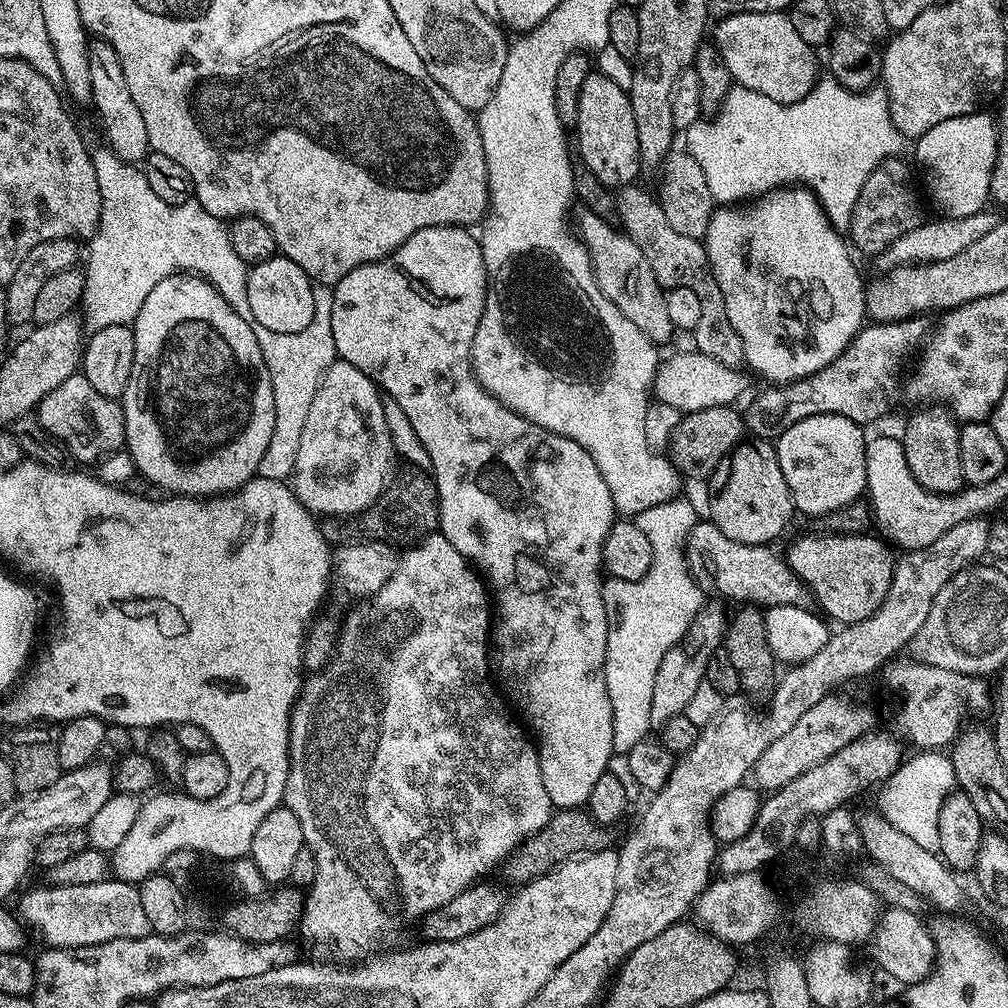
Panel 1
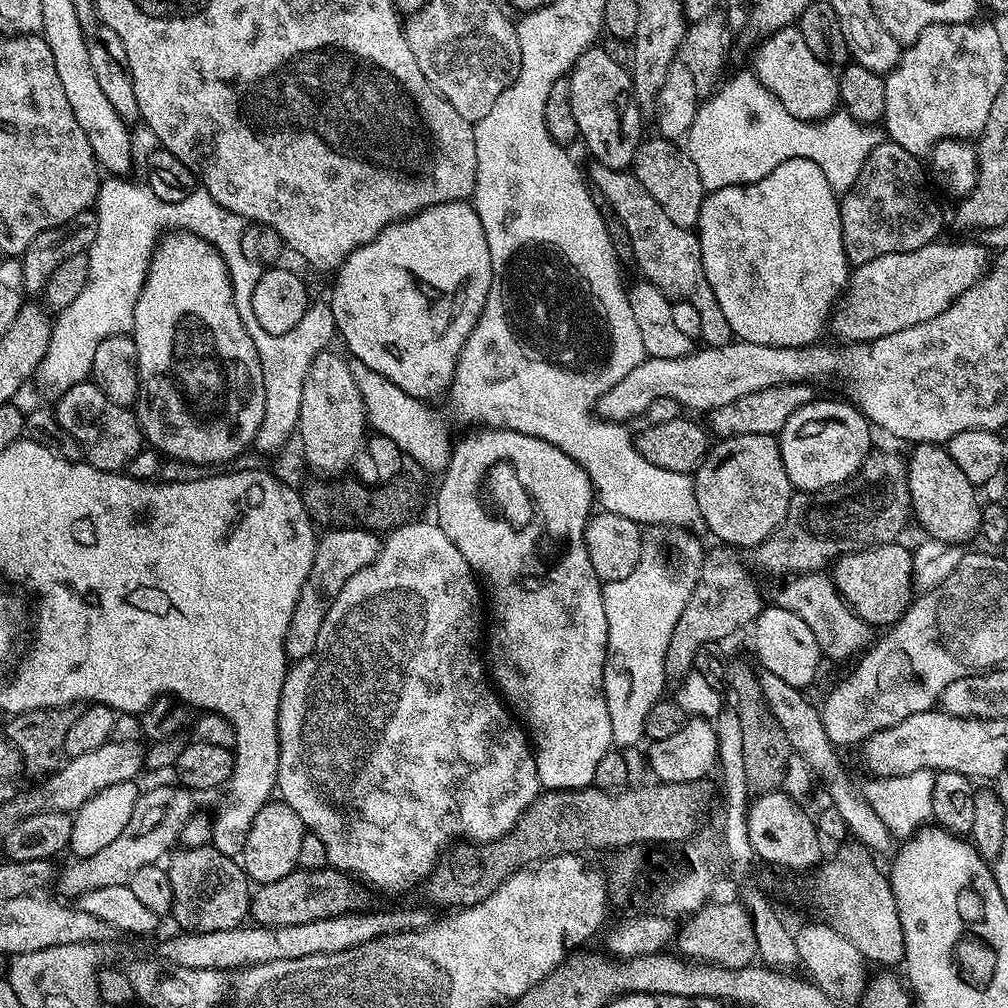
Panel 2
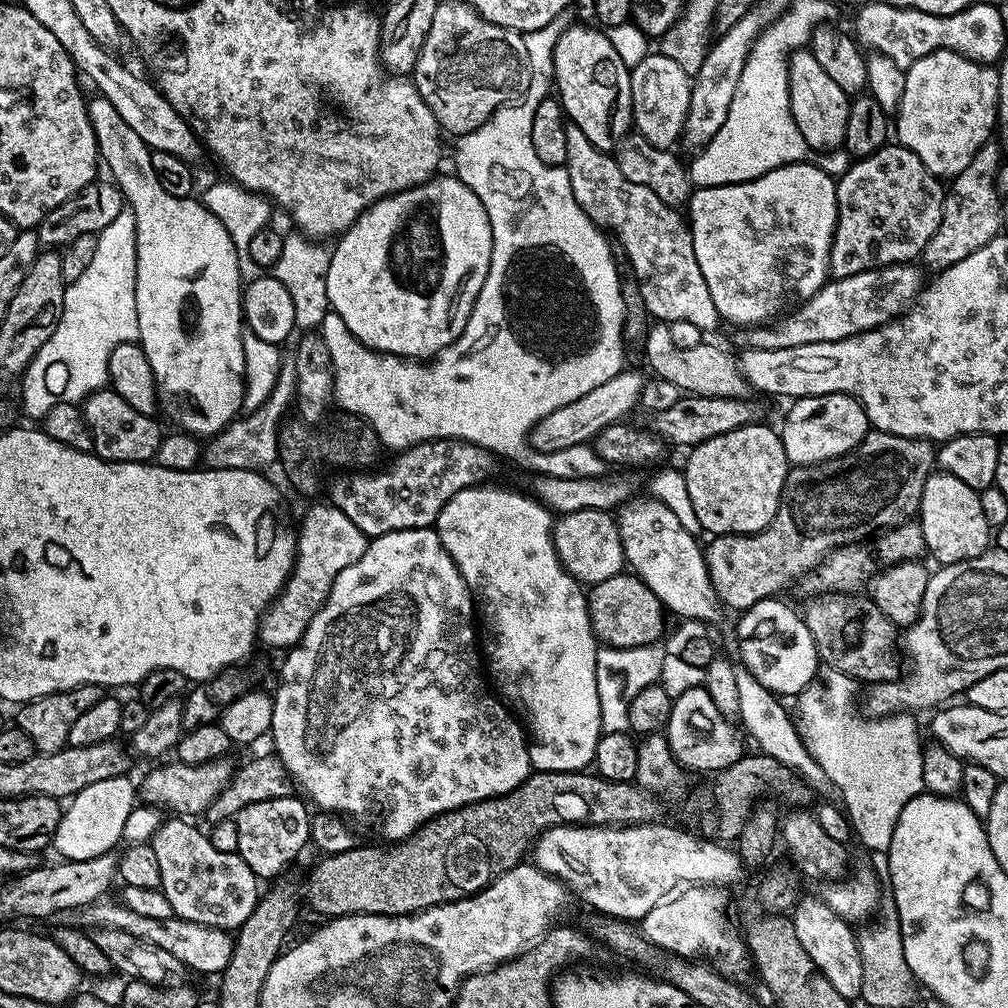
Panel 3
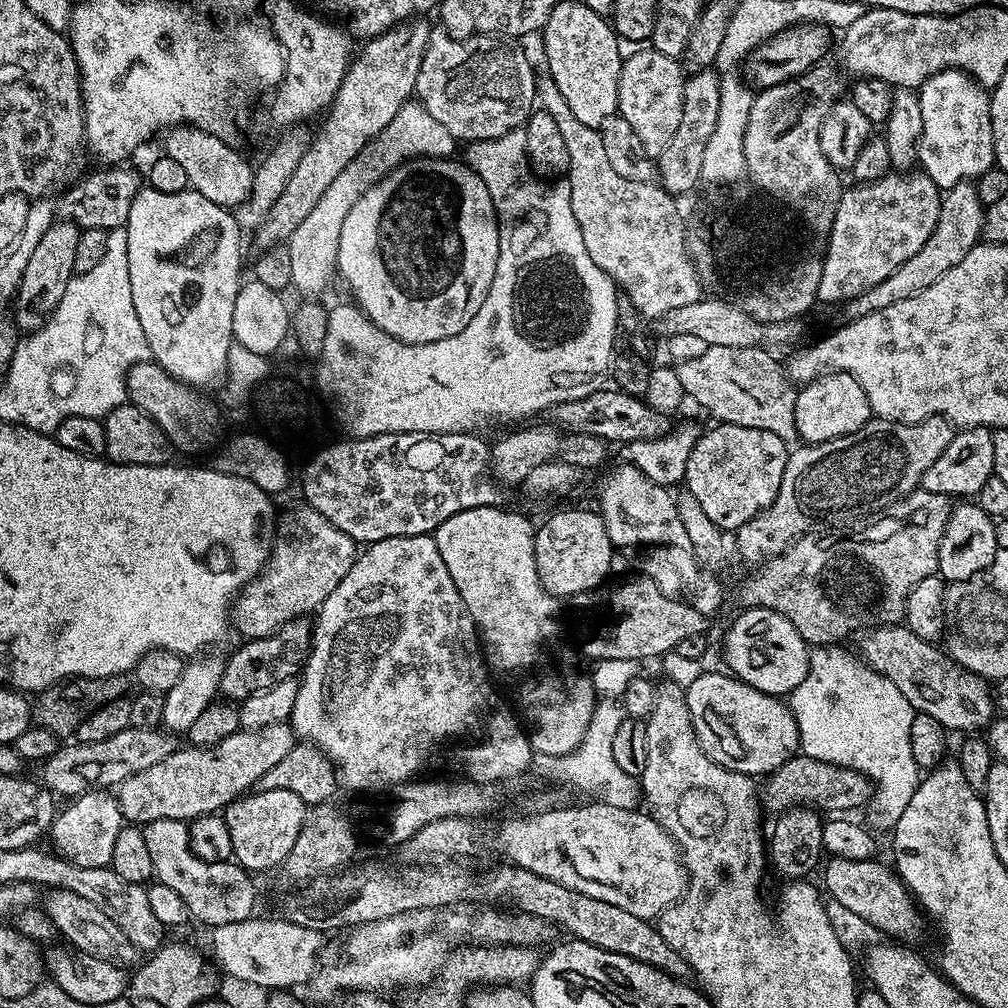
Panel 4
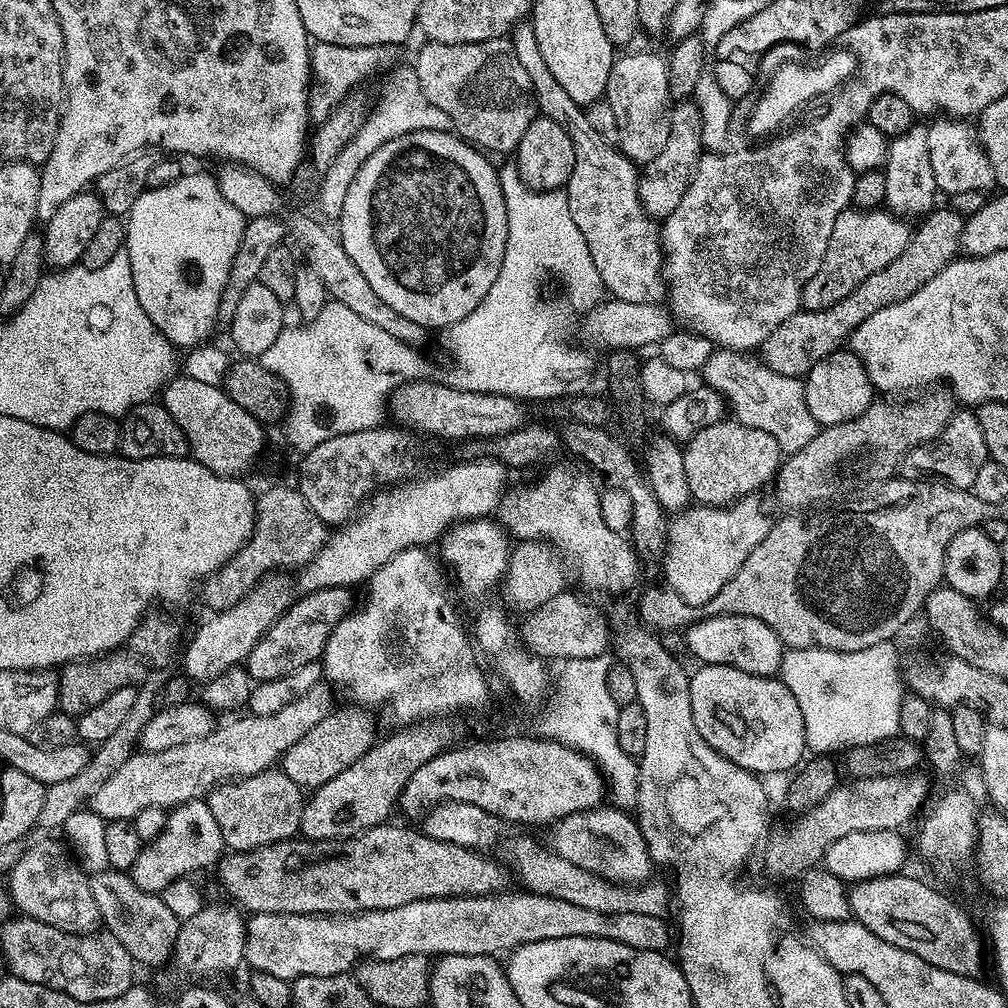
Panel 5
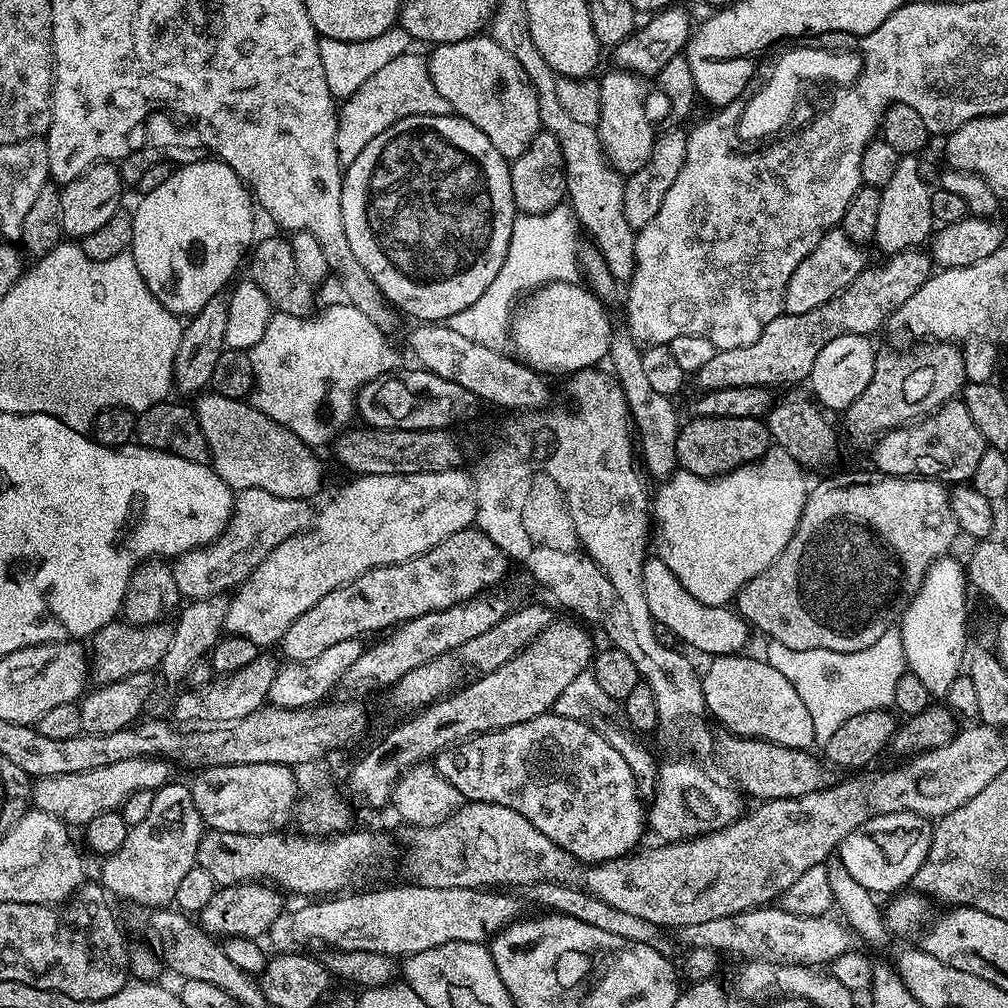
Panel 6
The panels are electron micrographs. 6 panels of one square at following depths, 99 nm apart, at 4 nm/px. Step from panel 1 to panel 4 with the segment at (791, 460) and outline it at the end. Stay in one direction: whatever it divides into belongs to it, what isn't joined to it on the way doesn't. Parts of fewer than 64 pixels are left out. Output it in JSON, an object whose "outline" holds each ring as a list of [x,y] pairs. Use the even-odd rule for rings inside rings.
{"outline":[[[825,372],[797,391],[794,422],[797,437],[805,444],[817,444],[830,438],[854,434],[854,430],[858,430],[871,419],[873,414],[870,398],[866,398],[866,390],[858,386],[849,372]]]}

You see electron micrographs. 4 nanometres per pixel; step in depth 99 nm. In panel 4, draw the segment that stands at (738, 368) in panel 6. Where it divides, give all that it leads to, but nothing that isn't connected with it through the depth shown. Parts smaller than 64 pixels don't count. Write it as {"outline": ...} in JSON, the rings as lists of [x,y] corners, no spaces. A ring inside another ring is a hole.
{"outline":[[[965,182],[947,189],[940,198],[938,226],[934,226],[934,234],[930,234],[926,246],[922,246],[922,250],[918,250],[914,258],[906,258],[906,262],[902,262],[902,266],[898,266],[898,270],[894,270],[890,278],[878,282],[878,286],[870,286],[870,290],[848,300],[843,305],[845,317],[848,320],[856,320],[859,316],[865,316],[874,310],[894,306],[894,302],[902,302],[902,298],[910,298],[910,294],[926,290],[926,286],[942,278],[942,274],[946,274],[950,266],[958,266],[958,262],[962,262],[962,258],[966,258],[966,254],[970,254],[970,250],[974,250],[974,246],[981,243],[985,207],[978,198],[975,183]]]}

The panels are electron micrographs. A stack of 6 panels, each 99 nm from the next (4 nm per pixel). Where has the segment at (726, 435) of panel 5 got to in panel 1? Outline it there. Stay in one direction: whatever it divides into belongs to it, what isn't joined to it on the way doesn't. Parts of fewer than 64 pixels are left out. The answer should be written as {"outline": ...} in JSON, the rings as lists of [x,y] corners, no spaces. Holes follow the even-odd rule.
{"outline":[[[748,438],[739,443],[732,451],[724,456],[707,481],[708,512],[713,524],[726,534],[726,538],[734,538],[734,542],[743,544],[771,545],[775,536],[784,532],[784,527],[794,517],[794,505],[790,486],[786,486],[786,477],[782,475],[782,466],[778,466],[778,454],[775,443],[759,438]]]}

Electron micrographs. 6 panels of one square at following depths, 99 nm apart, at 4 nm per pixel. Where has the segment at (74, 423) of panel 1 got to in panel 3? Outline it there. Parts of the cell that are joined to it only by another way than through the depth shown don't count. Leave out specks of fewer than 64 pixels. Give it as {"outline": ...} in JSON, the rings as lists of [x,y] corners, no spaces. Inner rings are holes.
{"outline":[[[101,390],[92,392],[83,401],[82,411],[84,421],[90,430],[92,438],[92,452],[110,462],[138,462],[147,464],[155,461],[156,451],[160,446],[162,431],[156,418],[134,410],[117,392]]]}

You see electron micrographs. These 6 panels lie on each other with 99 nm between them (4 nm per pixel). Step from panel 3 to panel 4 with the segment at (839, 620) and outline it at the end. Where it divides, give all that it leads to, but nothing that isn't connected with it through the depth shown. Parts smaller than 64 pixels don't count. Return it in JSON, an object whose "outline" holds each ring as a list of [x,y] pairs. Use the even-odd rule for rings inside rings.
{"outline":[[[900,622],[873,627],[865,631],[863,636],[864,641],[858,652],[864,663],[869,664],[875,672],[881,672],[886,678],[890,678],[890,682],[894,682],[894,686],[898,686],[898,690],[906,694],[906,702],[910,702],[910,706],[917,712],[938,718],[938,722],[946,730],[980,730],[992,723],[994,692],[989,681],[983,676],[967,672],[943,647],[937,646],[933,641],[918,638],[918,634],[914,634]]]}

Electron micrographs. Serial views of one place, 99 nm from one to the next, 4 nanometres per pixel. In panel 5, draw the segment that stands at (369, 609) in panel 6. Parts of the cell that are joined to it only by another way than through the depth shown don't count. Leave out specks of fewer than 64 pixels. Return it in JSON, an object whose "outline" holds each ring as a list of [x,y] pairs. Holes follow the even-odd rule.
{"outline":[[[351,587],[319,588],[316,592],[306,592],[293,599],[288,609],[258,642],[258,646],[250,650],[246,667],[253,681],[277,680],[302,670],[302,666],[317,663],[323,657],[334,626],[338,626],[338,622],[342,622],[342,618],[354,607],[352,592]]]}

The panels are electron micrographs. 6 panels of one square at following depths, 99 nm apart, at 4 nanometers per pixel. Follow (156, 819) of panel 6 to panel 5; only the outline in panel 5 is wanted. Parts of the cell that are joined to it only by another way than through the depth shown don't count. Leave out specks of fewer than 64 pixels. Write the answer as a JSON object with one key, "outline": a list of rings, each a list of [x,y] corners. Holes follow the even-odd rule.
{"outline":[[[191,800],[169,811],[161,837],[155,841],[154,846],[145,847],[140,852],[138,861],[130,870],[130,875],[132,881],[142,890],[160,894],[170,882],[185,879],[196,874],[192,872],[202,868],[215,867],[225,852],[222,830],[207,801]]]}

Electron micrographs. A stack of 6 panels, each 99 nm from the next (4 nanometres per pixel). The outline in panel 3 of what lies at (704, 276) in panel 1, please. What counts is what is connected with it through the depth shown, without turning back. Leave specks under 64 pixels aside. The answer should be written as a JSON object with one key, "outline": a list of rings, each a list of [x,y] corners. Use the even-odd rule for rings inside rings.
{"outline":[[[574,123],[568,124],[566,130],[566,162],[563,167],[570,174],[570,186],[574,190],[574,198],[582,210],[605,233],[614,237],[615,243],[624,251],[636,280],[640,283],[640,296],[644,299],[644,308],[657,321],[671,322],[685,320],[694,322],[704,333],[712,334],[716,327],[722,324],[718,310],[714,306],[714,298],[710,298],[710,290],[706,286],[706,278],[702,278],[702,266],[698,266],[698,258],[694,258],[694,242],[689,221],[677,209],[671,208],[654,190],[646,190],[646,186],[638,186],[618,170],[615,155],[598,150],[582,130]]]}

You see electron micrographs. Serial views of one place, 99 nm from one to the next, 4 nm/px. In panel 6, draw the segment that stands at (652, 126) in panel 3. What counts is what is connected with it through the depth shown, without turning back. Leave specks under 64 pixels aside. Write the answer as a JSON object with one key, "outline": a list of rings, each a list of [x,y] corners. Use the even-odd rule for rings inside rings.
{"outline":[[[611,70],[600,81],[600,121],[595,130],[600,135],[600,144],[608,156],[608,162],[621,174],[634,170],[642,170],[646,166],[646,158],[650,158],[650,150],[654,146],[657,133],[652,132],[652,124],[648,121],[648,88],[645,77],[635,72]]]}

